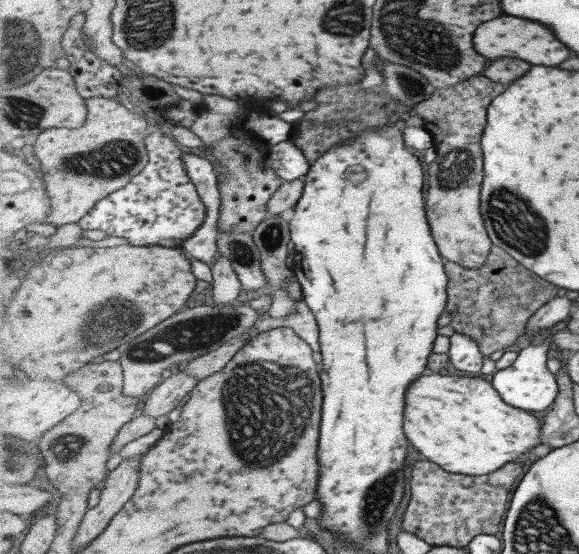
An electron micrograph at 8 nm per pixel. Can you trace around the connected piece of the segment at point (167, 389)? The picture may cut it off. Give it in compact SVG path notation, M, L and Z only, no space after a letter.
M186 369L172 374L153 389L149 398L143 402L141 411L150 415L151 419L167 416L174 409L180 409L178 405L196 387L198 382L199 379L195 375L187 373Z

